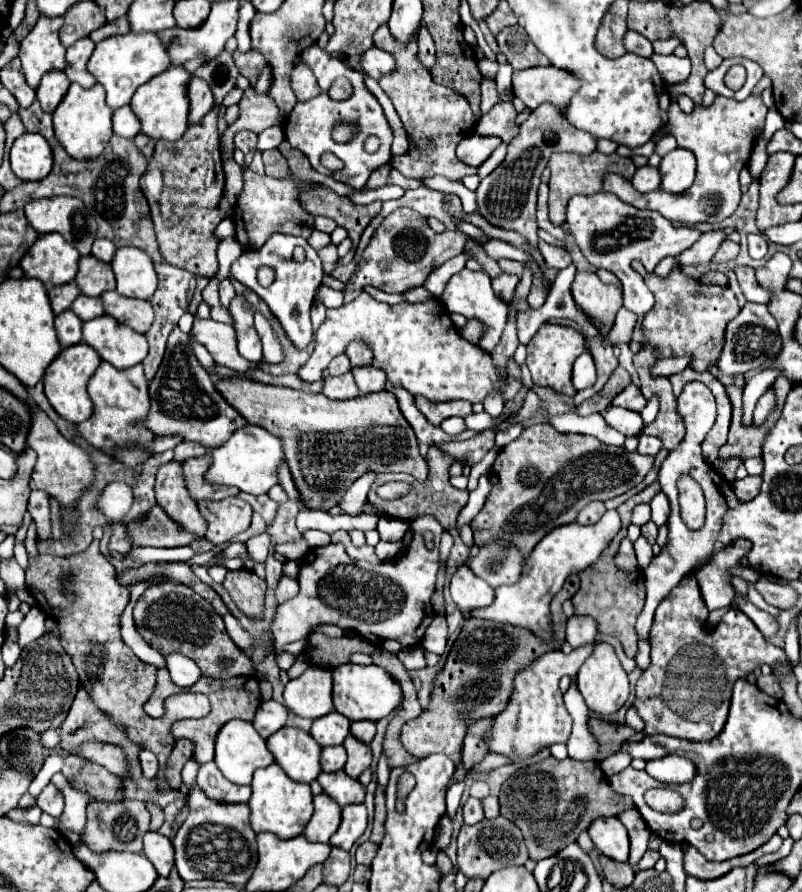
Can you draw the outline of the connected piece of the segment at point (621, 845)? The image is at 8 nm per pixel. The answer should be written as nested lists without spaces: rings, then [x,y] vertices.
[[[601,817],[589,825],[589,835],[599,853],[625,863],[629,859],[627,829],[617,817]]]

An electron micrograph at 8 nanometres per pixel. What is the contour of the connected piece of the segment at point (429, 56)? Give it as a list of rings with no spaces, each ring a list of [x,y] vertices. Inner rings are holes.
[[[419,27],[417,43],[419,43],[419,59],[421,59],[421,63],[431,67],[435,63],[435,45],[433,45],[433,39],[431,39],[427,27]]]

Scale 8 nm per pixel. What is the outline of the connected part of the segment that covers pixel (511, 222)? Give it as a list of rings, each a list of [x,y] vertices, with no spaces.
[[[543,103],[539,109],[531,111],[529,119],[519,127],[519,135],[511,139],[507,145],[507,157],[505,161],[487,175],[477,193],[477,209],[479,215],[483,215],[491,225],[501,229],[513,229],[527,237],[527,241],[537,247],[537,221],[535,221],[535,205],[537,205],[537,187],[539,177],[555,151],[567,151],[567,153],[579,153],[589,155],[597,149],[597,139],[589,133],[583,133],[569,125],[563,117],[563,111]]]

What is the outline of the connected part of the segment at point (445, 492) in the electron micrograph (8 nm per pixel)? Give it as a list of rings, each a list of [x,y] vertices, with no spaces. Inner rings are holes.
[[[431,445],[429,447],[429,455],[427,455],[427,463],[429,463],[429,477],[427,481],[423,483],[417,483],[415,479],[411,479],[409,475],[395,475],[393,473],[382,473],[377,476],[374,485],[371,485],[371,491],[368,493],[367,501],[381,513],[381,515],[389,515],[389,517],[397,517],[397,519],[403,519],[403,521],[411,521],[419,515],[433,515],[445,529],[453,529],[455,527],[455,521],[457,521],[457,515],[459,511],[467,505],[467,499],[469,499],[469,491],[459,491],[455,489],[451,483],[449,483],[449,467],[455,463],[455,457],[443,453],[437,445]],[[390,481],[405,481],[411,485],[411,491],[401,497],[401,501],[383,501],[379,495],[377,495],[377,487]]]

